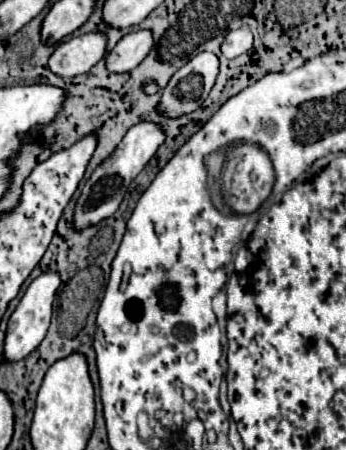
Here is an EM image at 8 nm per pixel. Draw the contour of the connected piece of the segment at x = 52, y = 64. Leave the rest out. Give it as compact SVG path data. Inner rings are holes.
M89 33L63 41L55 47L47 67L49 71L53 71L63 79L71 79L81 73L87 73L97 61L105 57L107 53L105 43L107 39L101 33Z

